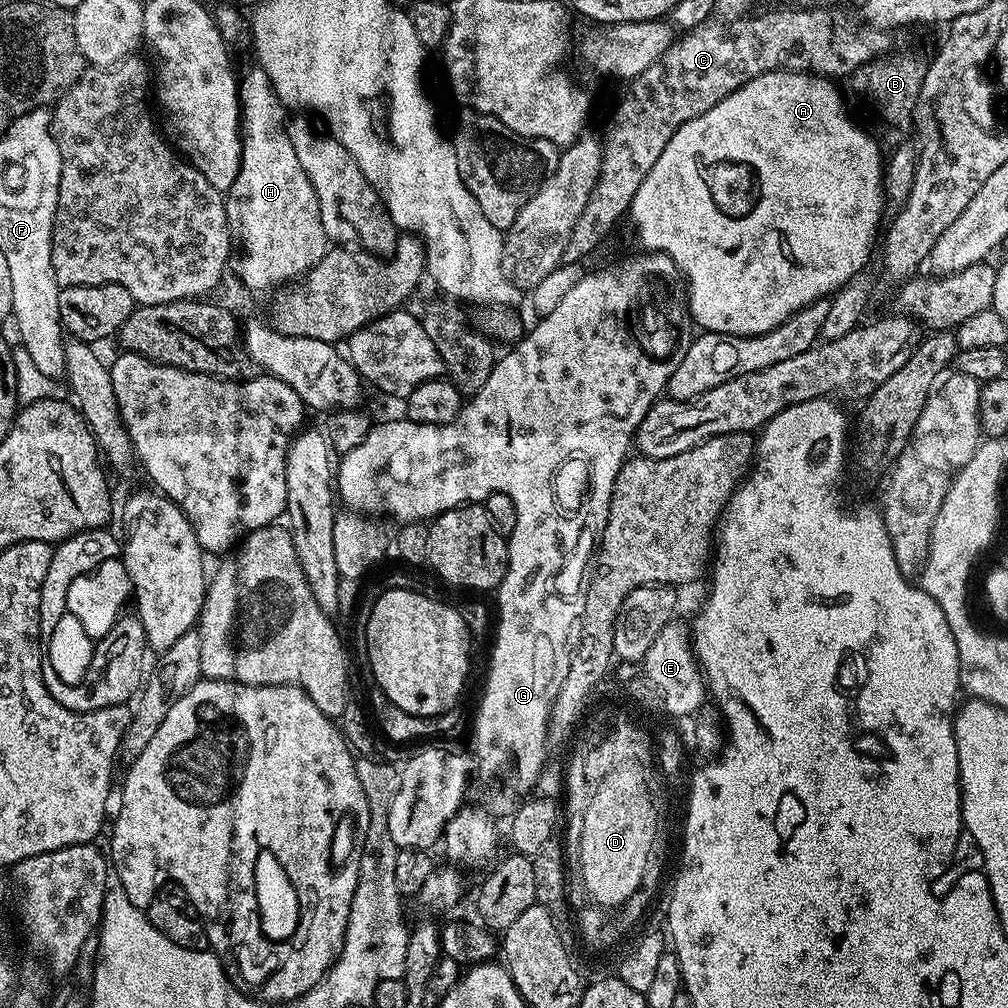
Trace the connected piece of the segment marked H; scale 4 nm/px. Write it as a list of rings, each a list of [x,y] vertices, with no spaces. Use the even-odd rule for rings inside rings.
[[[253,66],[248,73],[238,80],[240,105],[240,173],[234,178],[234,186],[224,196],[224,209],[228,219],[229,233],[234,237],[238,248],[244,253],[235,257],[235,275],[249,293],[268,292],[283,289],[301,277],[317,264],[330,247],[326,230],[322,226],[322,214],[318,206],[318,198],[314,194],[314,186],[310,178],[306,178],[306,170],[298,163],[294,155],[294,146],[290,146],[290,138],[286,127],[286,105],[274,90],[266,70]]]

